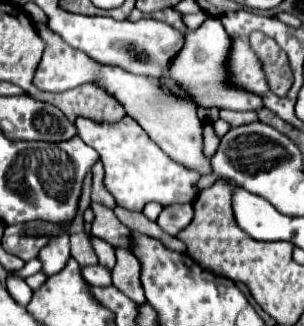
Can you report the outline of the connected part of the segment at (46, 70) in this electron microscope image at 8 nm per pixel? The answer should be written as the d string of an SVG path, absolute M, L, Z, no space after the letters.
M34 24L38 36L44 40L44 62L38 66L38 74L34 78L34 84L40 90L46 92L64 92L82 84L96 84L102 90L106 90L110 96L118 98L118 102L124 106L126 114L132 116L146 134L176 162L182 162L184 166L192 166L192 170L198 170L200 174L208 174L210 160L202 154L202 120L196 116L196 106L190 104L184 98L174 96L170 90L162 88L160 82L146 76L130 74L118 66L100 64L92 58L88 58L82 50L76 50L68 46L56 32L48 28L48 24Z

